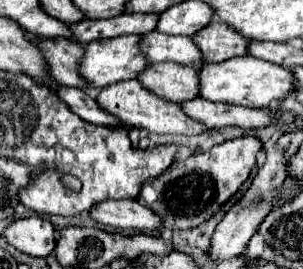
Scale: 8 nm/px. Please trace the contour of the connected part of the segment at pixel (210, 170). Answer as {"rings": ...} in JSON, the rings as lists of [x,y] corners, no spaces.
{"rings":[[[236,138],[218,144],[208,152],[176,160],[158,178],[150,178],[142,184],[138,202],[150,206],[150,210],[166,222],[166,230],[196,228],[210,220],[240,190],[256,164],[256,152],[260,146],[262,144],[256,138]]]}

